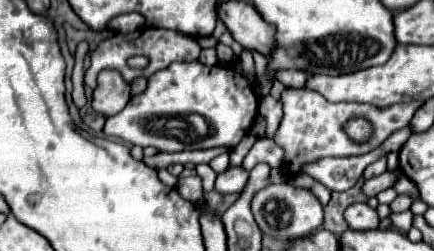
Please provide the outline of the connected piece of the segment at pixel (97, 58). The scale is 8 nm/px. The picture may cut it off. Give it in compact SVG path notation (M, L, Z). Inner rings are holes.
M144 26L144 28L138 28L136 32L130 32L130 34L114 34L110 38L102 40L98 44L98 48L90 54L90 66L86 70L84 84L90 86L90 88L96 88L96 78L98 78L98 74L102 70L118 70L126 82L132 82L134 78L140 78L140 76L150 78L154 72L166 68L172 62L192 62L192 60L198 60L198 56L200 56L200 44L196 42L194 36L176 30L164 30L164 28ZM132 56L146 56L150 60L148 68L146 70L128 68L126 60L132 58Z

